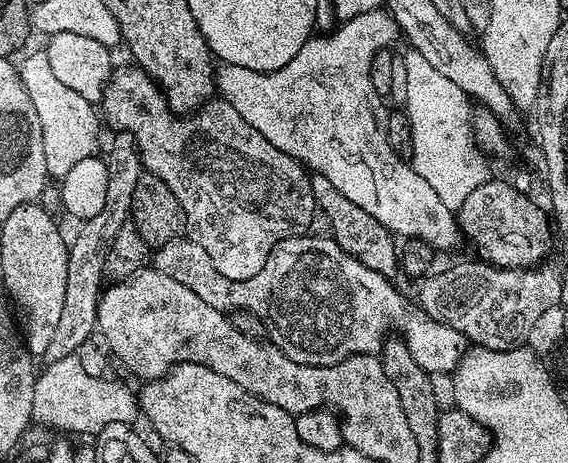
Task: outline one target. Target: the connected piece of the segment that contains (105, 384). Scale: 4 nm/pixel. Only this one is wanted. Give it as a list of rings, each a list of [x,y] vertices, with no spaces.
[[[77,353],[47,363],[35,382],[34,405],[31,409],[33,423],[89,436],[99,434],[106,424],[135,423],[135,418],[140,414],[135,393],[110,379],[87,375]]]

